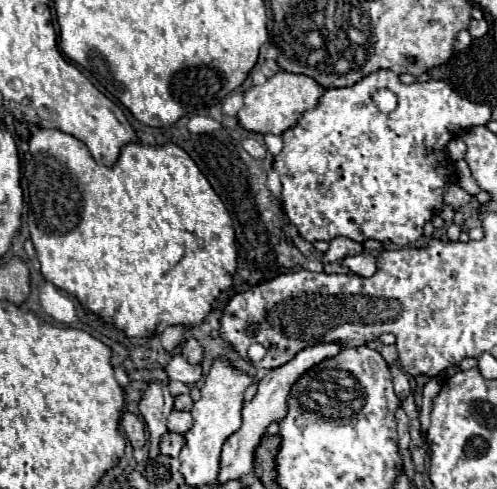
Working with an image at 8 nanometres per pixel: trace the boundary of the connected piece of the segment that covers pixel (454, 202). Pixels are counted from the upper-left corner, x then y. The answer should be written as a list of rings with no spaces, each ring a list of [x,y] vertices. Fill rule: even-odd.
[[[450,185],[446,195],[444,195],[444,203],[450,205],[454,211],[460,211],[470,201],[472,201],[472,195],[466,193],[462,187],[456,187],[456,185]]]

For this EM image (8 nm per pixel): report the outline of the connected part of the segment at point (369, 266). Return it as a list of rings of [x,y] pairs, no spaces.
[[[364,251],[360,255],[348,255],[348,257],[344,257],[342,265],[346,269],[350,269],[354,275],[360,275],[360,277],[372,277],[378,271],[378,261],[368,251]]]

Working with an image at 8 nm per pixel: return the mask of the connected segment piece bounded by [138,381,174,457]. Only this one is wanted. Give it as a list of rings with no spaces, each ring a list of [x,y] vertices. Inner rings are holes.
[[[152,381],[142,391],[138,409],[150,431],[150,457],[158,455],[158,439],[168,431],[166,419],[174,409],[174,397],[168,391],[168,385],[160,381]]]

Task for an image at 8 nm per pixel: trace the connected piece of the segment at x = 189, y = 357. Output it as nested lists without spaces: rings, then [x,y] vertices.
[[[190,337],[190,339],[186,339],[186,341],[182,343],[180,353],[182,353],[182,357],[184,357],[188,363],[192,363],[192,365],[196,365],[196,363],[202,361],[202,345],[200,345],[194,337]]]

